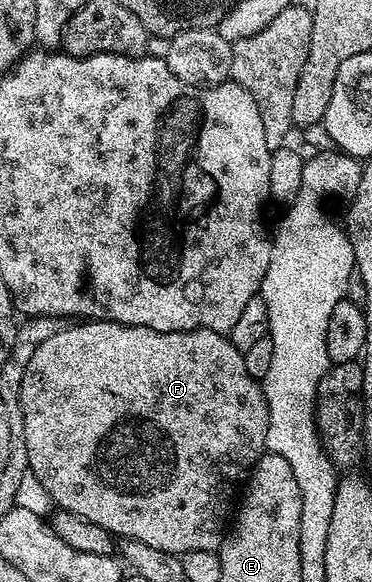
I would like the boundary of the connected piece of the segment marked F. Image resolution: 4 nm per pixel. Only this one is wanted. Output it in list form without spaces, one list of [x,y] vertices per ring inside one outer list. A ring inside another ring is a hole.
[[[77,321],[74,327],[62,326],[54,336],[48,337],[38,348],[34,349],[34,356],[31,357],[30,364],[23,374],[21,407],[23,411],[24,436],[27,439],[27,461],[32,478],[37,478],[37,483],[62,507],[65,511],[70,511],[73,515],[78,515],[81,519],[86,519],[90,523],[90,528],[100,529],[114,537],[121,539],[134,539],[143,541],[143,545],[151,545],[151,549],[159,549],[167,552],[168,555],[184,557],[192,551],[217,551],[221,544],[225,542],[227,528],[231,523],[231,512],[235,507],[235,500],[239,495],[239,488],[246,482],[247,476],[253,471],[257,460],[267,451],[265,442],[267,441],[267,425],[269,424],[269,406],[265,400],[265,392],[262,384],[258,380],[252,379],[247,373],[245,356],[241,350],[222,332],[211,329],[195,329],[194,331],[172,331],[163,333],[162,331],[152,331],[146,327],[129,327],[126,323],[110,323],[108,321]]]

